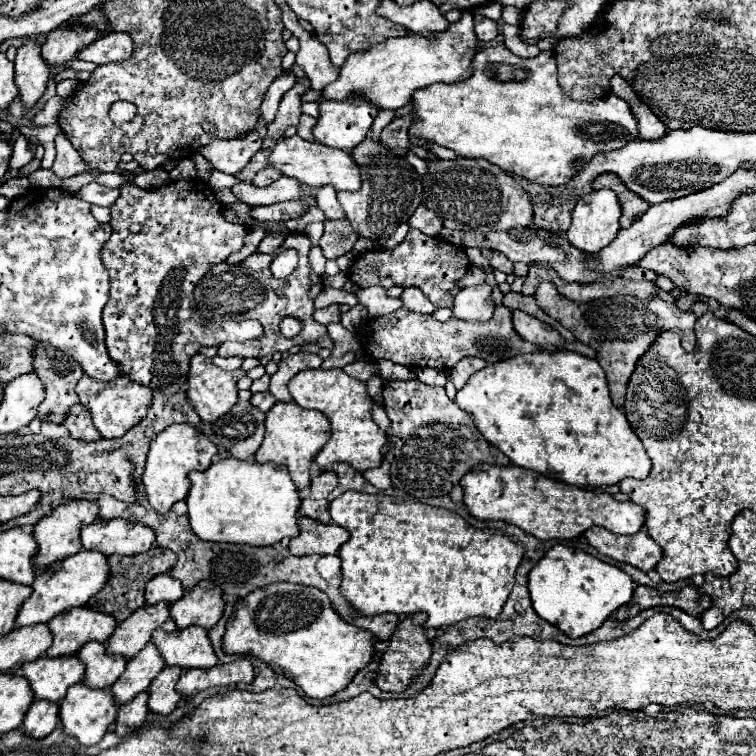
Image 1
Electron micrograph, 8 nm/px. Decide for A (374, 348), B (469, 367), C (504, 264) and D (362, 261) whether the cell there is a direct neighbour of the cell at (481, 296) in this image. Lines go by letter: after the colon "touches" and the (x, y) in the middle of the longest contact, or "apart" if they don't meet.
A: touches (475, 320)
B: apart
C: apart
D: touches (453, 298)

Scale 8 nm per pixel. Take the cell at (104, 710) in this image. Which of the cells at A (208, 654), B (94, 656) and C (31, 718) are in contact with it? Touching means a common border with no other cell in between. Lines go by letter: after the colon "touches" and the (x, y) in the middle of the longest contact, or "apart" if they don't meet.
A: apart
B: touches (94, 688)
C: touches (58, 714)

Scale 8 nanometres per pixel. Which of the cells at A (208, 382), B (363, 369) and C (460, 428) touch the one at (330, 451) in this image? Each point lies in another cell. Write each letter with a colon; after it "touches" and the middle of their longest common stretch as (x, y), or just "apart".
A: apart
B: touches (353, 376)
C: touches (385, 446)

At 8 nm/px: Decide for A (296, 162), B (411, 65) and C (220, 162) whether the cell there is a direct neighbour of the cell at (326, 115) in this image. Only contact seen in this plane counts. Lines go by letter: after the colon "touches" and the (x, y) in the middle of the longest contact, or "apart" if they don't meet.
A: touches (332, 146)
B: touches (353, 97)
C: apart

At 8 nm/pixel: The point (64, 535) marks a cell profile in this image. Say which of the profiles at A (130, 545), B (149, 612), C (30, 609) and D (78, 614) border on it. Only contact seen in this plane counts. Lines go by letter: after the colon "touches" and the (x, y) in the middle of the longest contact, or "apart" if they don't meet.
A: touches (82, 529)
B: apart
C: touches (60, 560)
D: apart

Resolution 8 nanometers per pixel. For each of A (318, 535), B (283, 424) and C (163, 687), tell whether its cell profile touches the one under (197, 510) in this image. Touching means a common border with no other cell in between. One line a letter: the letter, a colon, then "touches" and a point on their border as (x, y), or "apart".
A: touches (298, 528)
B: touches (279, 465)
C: apart

